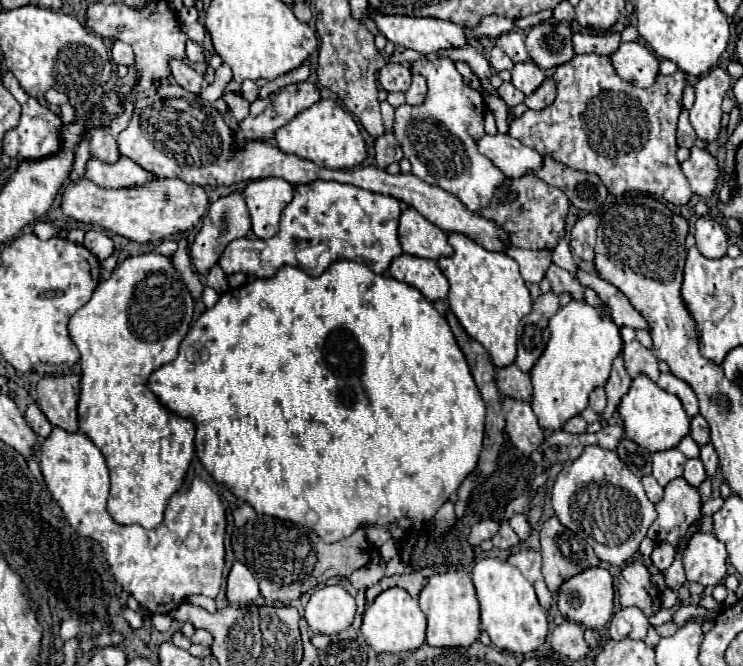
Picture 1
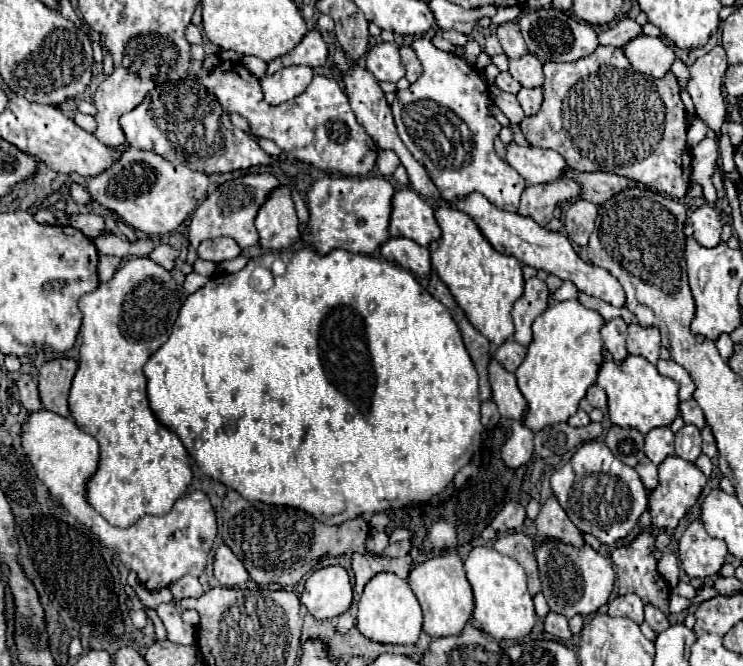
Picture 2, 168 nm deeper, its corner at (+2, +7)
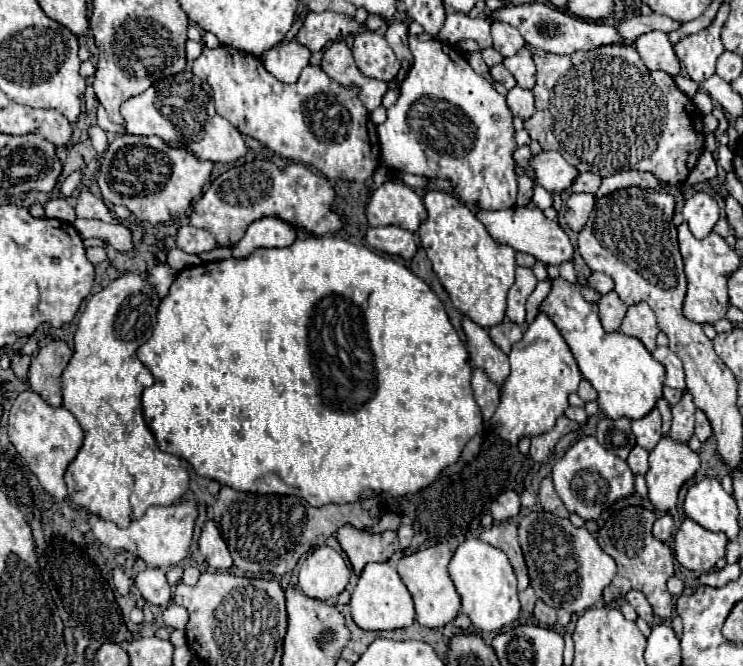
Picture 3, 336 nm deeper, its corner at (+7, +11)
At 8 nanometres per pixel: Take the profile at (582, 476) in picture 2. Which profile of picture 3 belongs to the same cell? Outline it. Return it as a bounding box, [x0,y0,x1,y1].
[552,436,634,520]

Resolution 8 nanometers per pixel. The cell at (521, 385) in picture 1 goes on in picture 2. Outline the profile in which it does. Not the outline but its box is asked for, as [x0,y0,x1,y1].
[495,338,527,372]

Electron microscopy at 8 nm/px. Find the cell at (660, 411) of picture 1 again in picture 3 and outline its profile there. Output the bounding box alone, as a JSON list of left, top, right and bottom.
[540,278,664,420]

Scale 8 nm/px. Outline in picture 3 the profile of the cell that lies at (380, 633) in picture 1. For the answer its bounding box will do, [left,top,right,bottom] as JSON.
[350,562,414,630]

